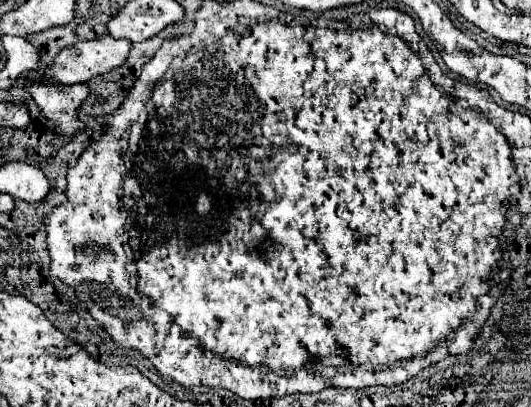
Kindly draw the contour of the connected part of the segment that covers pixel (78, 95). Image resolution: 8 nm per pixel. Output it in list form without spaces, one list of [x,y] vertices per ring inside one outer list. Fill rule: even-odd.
[[[27,84],[25,88],[35,98],[45,118],[57,124],[57,130],[61,134],[73,136],[75,132],[85,130],[85,124],[77,118],[83,100],[89,96],[89,88],[85,84],[73,86]]]

